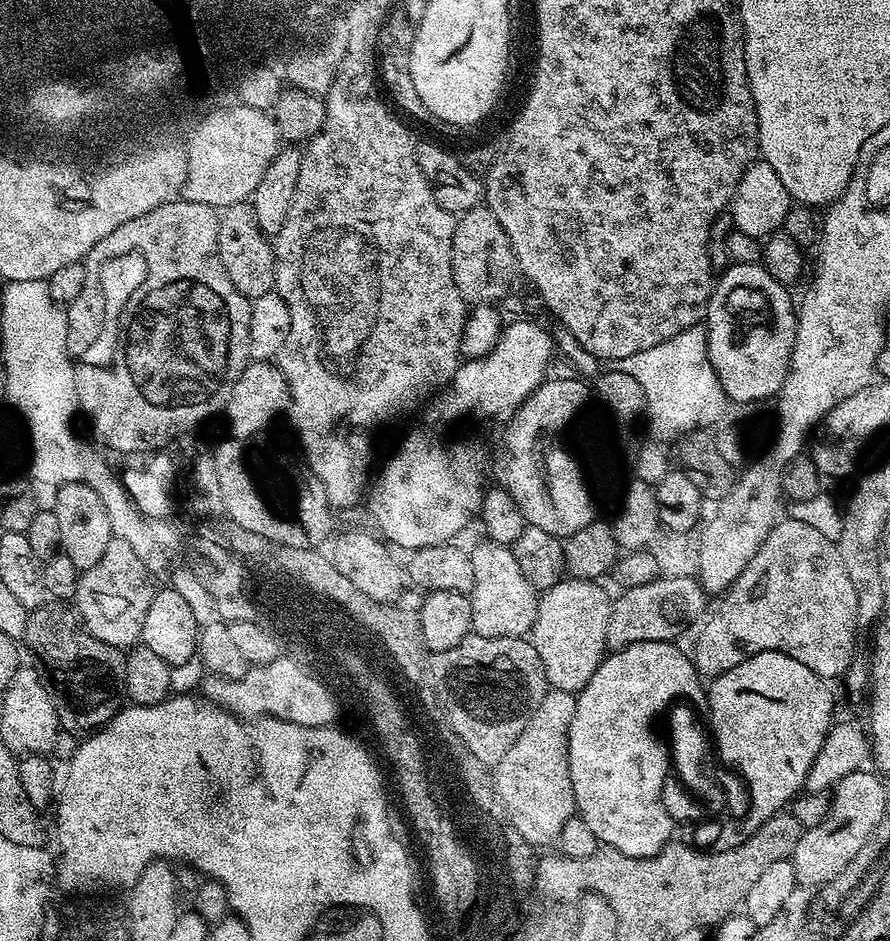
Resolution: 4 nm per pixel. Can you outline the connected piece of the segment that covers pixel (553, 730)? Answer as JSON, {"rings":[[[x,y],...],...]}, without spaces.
{"rings":[[[549,687],[542,702],[538,702],[538,710],[530,714],[530,722],[522,726],[522,734],[518,734],[514,746],[510,746],[502,762],[494,766],[496,796],[506,806],[515,829],[533,846],[539,846],[552,836],[558,838],[562,826],[578,812],[568,761],[568,735],[575,709],[573,693]]]}

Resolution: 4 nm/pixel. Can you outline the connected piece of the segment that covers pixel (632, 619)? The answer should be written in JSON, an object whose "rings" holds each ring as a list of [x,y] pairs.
{"rings":[[[660,576],[644,586],[627,588],[618,595],[613,599],[610,621],[606,628],[607,644],[611,651],[640,641],[675,639],[682,626],[701,614],[708,599],[695,577]]]}

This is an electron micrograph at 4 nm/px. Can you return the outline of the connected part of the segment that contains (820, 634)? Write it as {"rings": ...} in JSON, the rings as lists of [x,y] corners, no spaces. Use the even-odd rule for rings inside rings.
{"rings":[[[791,518],[777,522],[770,534],[766,534],[766,542],[758,546],[758,554],[750,558],[746,570],[742,570],[740,577],[719,600],[716,613],[705,622],[696,640],[694,663],[701,677],[718,677],[738,666],[738,662],[746,662],[746,658],[756,652],[790,654],[790,658],[798,658],[802,666],[810,666],[814,674],[825,678],[843,677],[853,667],[856,624],[860,620],[858,594],[854,590],[854,582],[850,582],[850,574],[846,574],[839,547],[814,530],[813,526]]]}

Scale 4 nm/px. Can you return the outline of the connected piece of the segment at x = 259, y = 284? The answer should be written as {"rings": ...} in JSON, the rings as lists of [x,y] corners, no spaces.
{"rings":[[[251,203],[235,204],[220,212],[218,254],[230,282],[243,296],[255,298],[273,291],[276,286],[276,249],[273,241],[258,226]]]}

